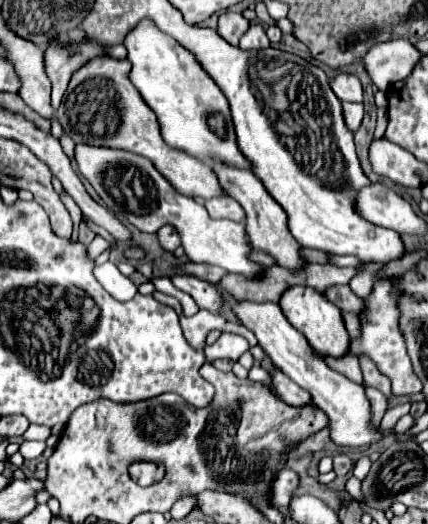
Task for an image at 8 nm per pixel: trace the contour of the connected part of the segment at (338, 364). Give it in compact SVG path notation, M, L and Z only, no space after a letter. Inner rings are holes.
M343 356L343 358L327 358L325 364L329 368L333 368L335 372L347 376L351 382L355 384L361 384L363 382L363 374L361 374L361 368L359 368L359 360L357 358L351 358L351 356Z

